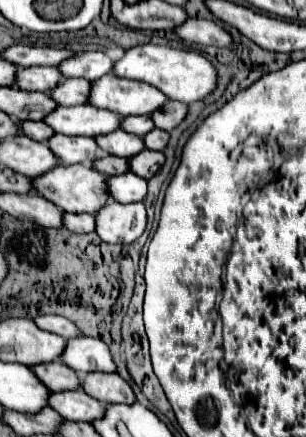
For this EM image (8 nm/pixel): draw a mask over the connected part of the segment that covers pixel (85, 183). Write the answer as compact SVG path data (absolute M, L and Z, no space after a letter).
M73 164L73 166L57 166L51 168L49 172L33 178L33 188L47 198L49 202L53 202L55 206L59 206L65 212L89 212L95 214L105 202L107 202L107 190L105 190L105 176L89 166L83 164Z

